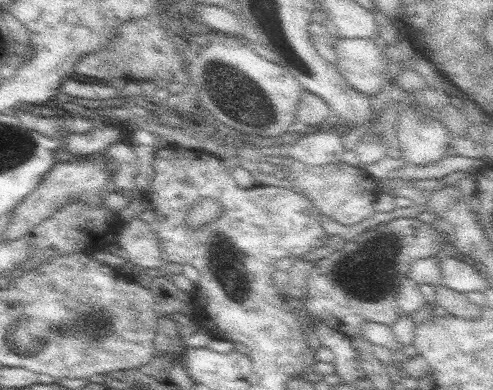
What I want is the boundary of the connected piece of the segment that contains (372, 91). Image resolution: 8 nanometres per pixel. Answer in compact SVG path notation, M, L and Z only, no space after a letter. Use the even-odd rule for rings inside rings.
M341 38L336 44L336 68L356 90L369 97L378 94L389 76L382 42L370 38Z

